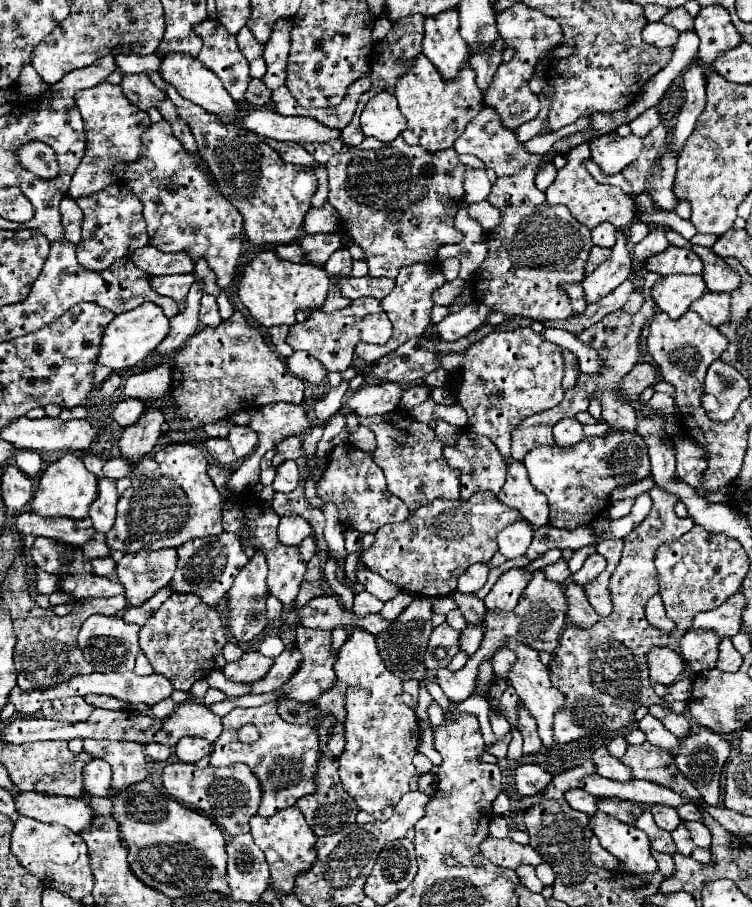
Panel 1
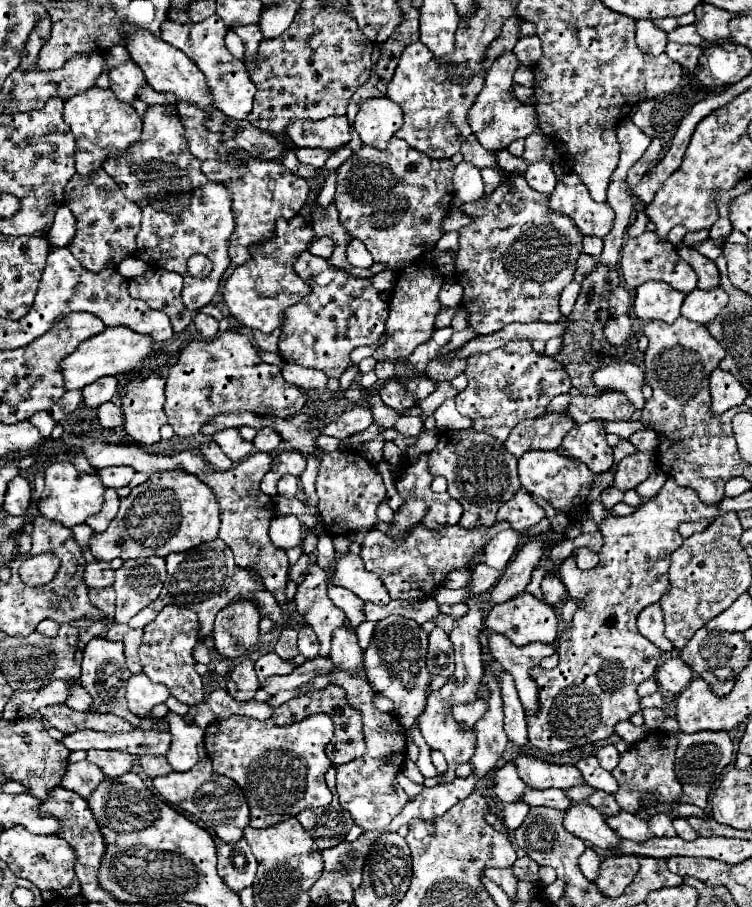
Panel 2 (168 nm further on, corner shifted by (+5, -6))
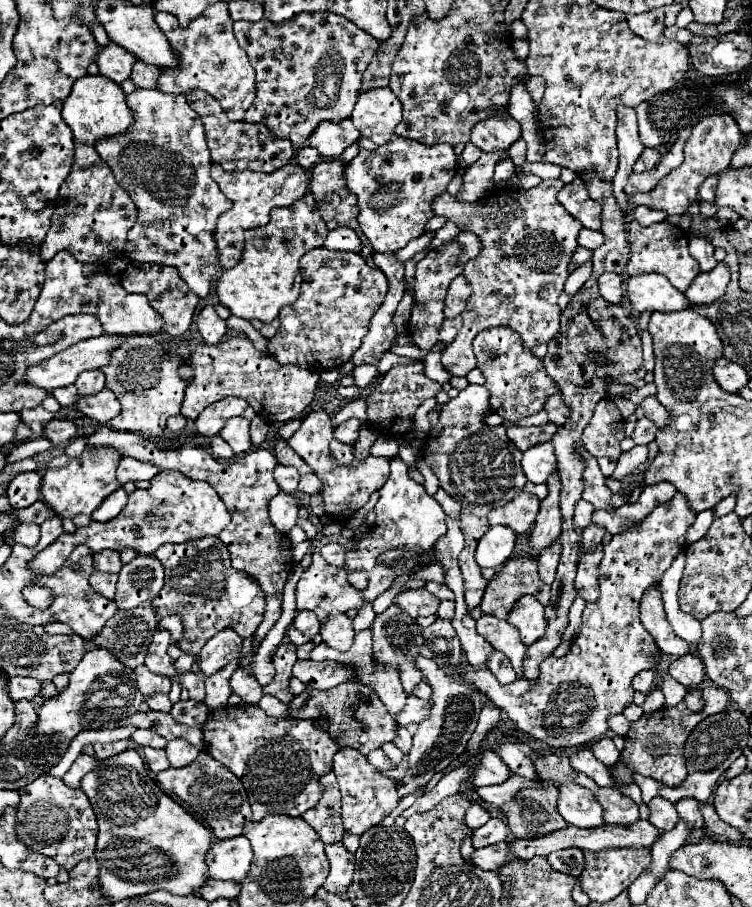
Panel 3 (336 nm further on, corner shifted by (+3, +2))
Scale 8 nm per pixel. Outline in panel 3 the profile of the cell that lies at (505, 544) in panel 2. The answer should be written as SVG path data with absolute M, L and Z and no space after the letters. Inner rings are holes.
M504 525L490 527L490 531L478 541L476 547L476 561L478 565L484 567L500 567L508 561L512 549L516 543L514 531Z

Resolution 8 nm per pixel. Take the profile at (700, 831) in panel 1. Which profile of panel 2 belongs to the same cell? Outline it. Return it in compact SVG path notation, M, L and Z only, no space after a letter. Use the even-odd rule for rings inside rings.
M676 817L674 819L674 829L676 829L676 833L678 833L678 837L682 837L684 841L694 841L698 835L696 835L696 831L688 825L688 821L686 819L682 819L682 817Z

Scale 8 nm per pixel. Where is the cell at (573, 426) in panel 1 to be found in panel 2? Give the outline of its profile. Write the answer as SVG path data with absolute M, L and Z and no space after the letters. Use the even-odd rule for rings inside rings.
M598 421L574 425L572 431L564 435L560 449L568 451L572 457L580 459L594 471L608 471L614 465L612 447L606 443L606 431L600 429Z

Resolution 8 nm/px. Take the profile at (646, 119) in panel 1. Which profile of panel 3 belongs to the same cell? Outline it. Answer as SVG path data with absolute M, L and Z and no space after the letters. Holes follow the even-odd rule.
M618 107L618 127L616 127L616 139L618 139L618 151L620 151L620 165L618 173L614 177L614 197L618 205L628 211L628 201L624 193L624 185L628 181L628 175L632 173L632 165L636 163L638 155L644 151L644 145L638 137L638 121L636 111L632 107Z

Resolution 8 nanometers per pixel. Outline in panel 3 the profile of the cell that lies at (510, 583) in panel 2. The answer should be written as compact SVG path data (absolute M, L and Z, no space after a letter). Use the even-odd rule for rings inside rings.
M558 471L556 475L550 475L546 485L548 485L548 497L540 501L540 511L534 523L534 531L530 535L530 547L534 549L534 553L556 541L562 531L562 515L558 511L562 481L558 479Z

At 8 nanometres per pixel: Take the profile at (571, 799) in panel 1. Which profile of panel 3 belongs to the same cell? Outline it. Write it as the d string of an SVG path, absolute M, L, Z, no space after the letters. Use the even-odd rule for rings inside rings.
M510 775L510 779L506 779L506 783L500 785L492 785L492 787L476 787L476 793L482 801L492 803L496 807L508 803L520 789L524 787L536 787L536 781L530 779L522 779L520 775Z

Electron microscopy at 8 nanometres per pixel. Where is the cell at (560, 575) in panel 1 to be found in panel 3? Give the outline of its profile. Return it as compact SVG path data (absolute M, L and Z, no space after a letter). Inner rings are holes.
M530 555L508 559L508 563L488 583L480 607L484 613L492 613L498 619L506 619L510 607L514 607L514 603L522 595L532 595L542 605L550 601L550 585L544 585L540 581L536 559Z

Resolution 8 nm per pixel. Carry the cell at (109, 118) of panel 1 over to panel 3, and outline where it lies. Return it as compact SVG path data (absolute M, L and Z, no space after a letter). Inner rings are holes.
M84 75L72 85L72 91L62 107L62 117L68 123L68 127L72 129L74 141L88 143L88 145L94 145L102 137L124 133L132 125L132 111L126 103L124 91L120 89L118 83L102 75L96 75L96 77Z

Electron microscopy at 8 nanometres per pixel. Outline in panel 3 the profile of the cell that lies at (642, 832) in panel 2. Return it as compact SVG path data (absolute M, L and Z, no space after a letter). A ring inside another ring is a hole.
M602 787L596 793L598 803L604 809L604 823L612 823L612 825L630 825L634 821L638 821L638 805L622 795L616 787Z

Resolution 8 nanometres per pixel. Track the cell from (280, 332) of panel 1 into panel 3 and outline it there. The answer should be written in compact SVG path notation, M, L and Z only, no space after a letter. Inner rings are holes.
M274 319L272 323L262 323L262 321L250 321L252 323L252 327L262 335L262 337L266 337L266 339L270 339L276 331L278 331L278 319Z

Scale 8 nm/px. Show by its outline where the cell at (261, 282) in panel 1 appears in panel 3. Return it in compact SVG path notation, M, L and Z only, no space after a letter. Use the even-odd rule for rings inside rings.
M310 191L302 199L296 199L290 207L274 209L268 225L246 231L242 259L236 267L226 269L220 275L216 283L216 295L220 303L228 307L236 317L272 323L272 319L278 317L280 309L294 303L300 295L300 257L314 247L323 247L326 235L326 223L320 217L314 195Z

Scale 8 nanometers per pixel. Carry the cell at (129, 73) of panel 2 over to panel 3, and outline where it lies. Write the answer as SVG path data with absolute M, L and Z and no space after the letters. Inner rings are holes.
M108 43L106 47L98 49L96 65L100 69L100 75L112 79L114 83L122 83L124 79L130 77L132 65L134 65L134 55L126 51L124 47L118 47L114 43Z

